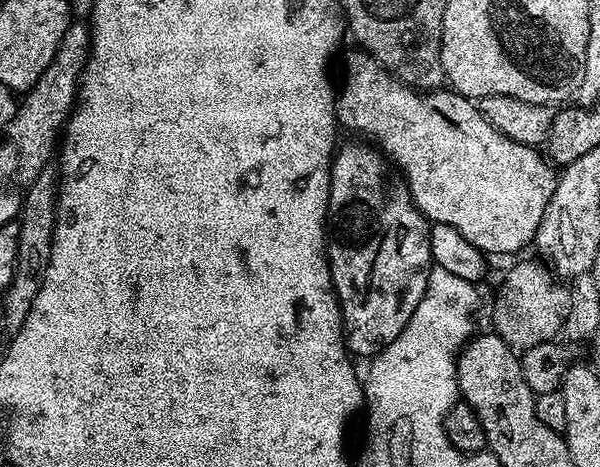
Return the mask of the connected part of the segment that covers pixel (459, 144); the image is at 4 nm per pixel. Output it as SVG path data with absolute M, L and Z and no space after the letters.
M365 52L357 53L347 56L346 87L343 90L341 87L336 94L336 113L338 115L339 127L343 131L345 129L351 130L354 134L363 134L366 138L375 138L378 141L379 147L377 146L377 149L400 171L401 177L410 190L410 195L416 204L416 208L421 214L426 216L427 222L431 224L439 222L440 224L446 224L451 228L458 229L460 235L464 236L465 240L477 247L486 256L492 256L492 254L514 254L517 250L524 249L526 245L529 247L540 228L540 220L544 220L544 208L548 208L548 200L552 200L552 192L558 183L558 174L555 167L548 161L547 155L541 149L525 146L516 140L512 140L507 134L501 134L478 111L477 105L471 99L465 98L463 94L456 94L449 88L439 88L423 92L415 87L406 85L406 83L394 77L393 74L389 74L372 55Z

